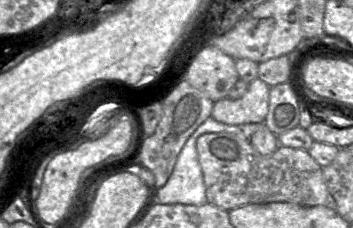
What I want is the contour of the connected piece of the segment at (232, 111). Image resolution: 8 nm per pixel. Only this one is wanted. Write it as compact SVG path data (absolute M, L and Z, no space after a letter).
M259 78L249 83L245 94L238 99L224 98L214 103L212 117L228 125L264 123L269 109L270 86Z

